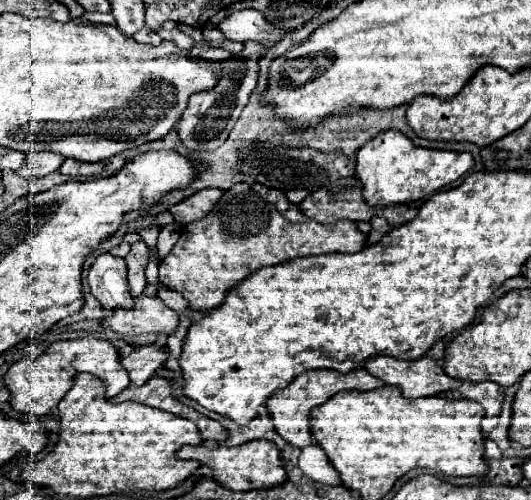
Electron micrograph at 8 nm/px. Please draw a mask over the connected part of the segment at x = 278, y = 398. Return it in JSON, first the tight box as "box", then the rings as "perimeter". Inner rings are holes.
{"box":[268,369,384,447],"perimeter":[[[318,369],[318,371],[308,371],[308,373],[302,373],[298,375],[288,387],[276,391],[270,399],[268,399],[268,409],[270,409],[270,415],[274,419],[274,427],[278,431],[278,435],[282,439],[286,439],[290,445],[294,447],[308,447],[312,445],[312,431],[310,431],[310,409],[312,407],[318,407],[322,403],[326,403],[332,395],[336,395],[338,391],[344,391],[344,389],[356,389],[356,391],[372,391],[372,389],[378,389],[382,387],[384,383],[380,379],[376,379],[374,375],[370,375],[368,371],[364,369],[358,369],[358,371],[350,371],[346,375],[342,373],[336,373],[332,369]]]}

